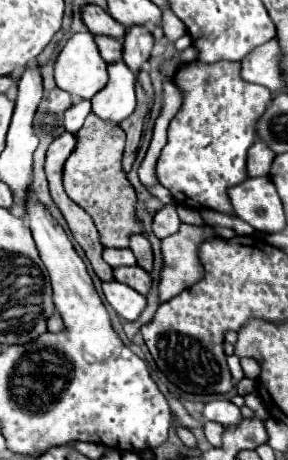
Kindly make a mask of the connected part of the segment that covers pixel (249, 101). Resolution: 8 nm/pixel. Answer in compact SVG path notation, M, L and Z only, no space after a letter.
M195 60L174 74L173 83L182 93L182 105L170 121L168 143L158 157L156 175L180 205L234 215L226 191L248 179L246 153L256 139L254 125L272 101L266 87L246 83L238 73L240 63L220 61L208 65Z

